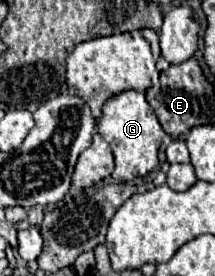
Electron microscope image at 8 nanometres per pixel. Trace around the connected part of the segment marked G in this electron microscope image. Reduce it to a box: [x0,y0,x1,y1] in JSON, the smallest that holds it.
[97,90,165,180]

